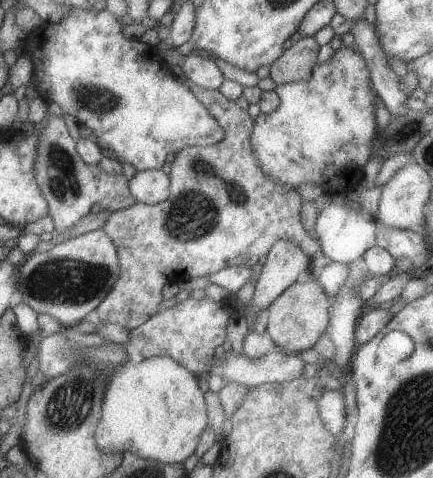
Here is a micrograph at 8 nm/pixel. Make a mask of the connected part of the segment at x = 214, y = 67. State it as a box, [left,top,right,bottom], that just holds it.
[181,50,226,89]

